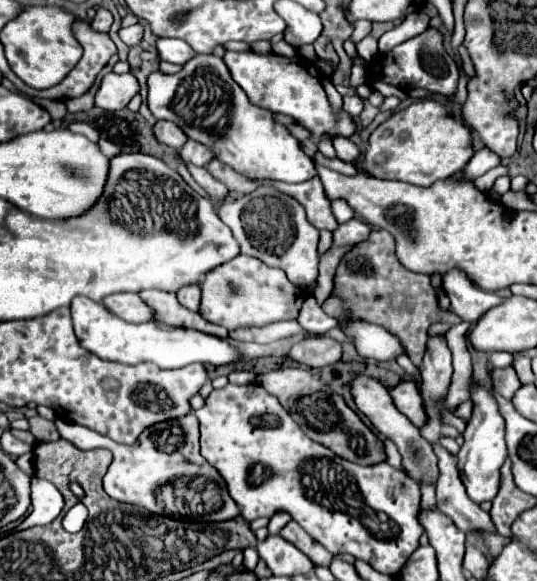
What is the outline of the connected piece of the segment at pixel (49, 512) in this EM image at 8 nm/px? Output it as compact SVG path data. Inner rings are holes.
M33 478L33 482L31 482L31 512L19 524L19 530L53 522L59 516L61 508L63 508L61 492L55 490L55 486L51 482Z

